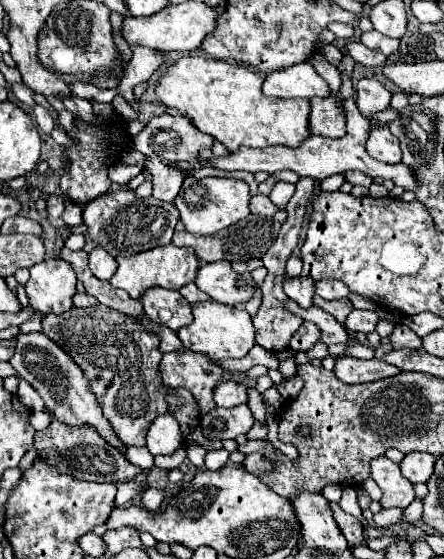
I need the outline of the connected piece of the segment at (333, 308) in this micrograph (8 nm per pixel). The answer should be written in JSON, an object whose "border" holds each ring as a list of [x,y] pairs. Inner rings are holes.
{"border":[[[314,296],[314,304],[316,304],[318,308],[322,308],[324,312],[332,314],[332,316],[334,316],[338,322],[342,322],[342,324],[344,324],[344,320],[348,318],[348,314],[354,310],[354,306],[352,306],[352,302],[350,302],[348,298],[340,298],[340,300],[328,302],[328,300],[320,298],[320,296]]]}

